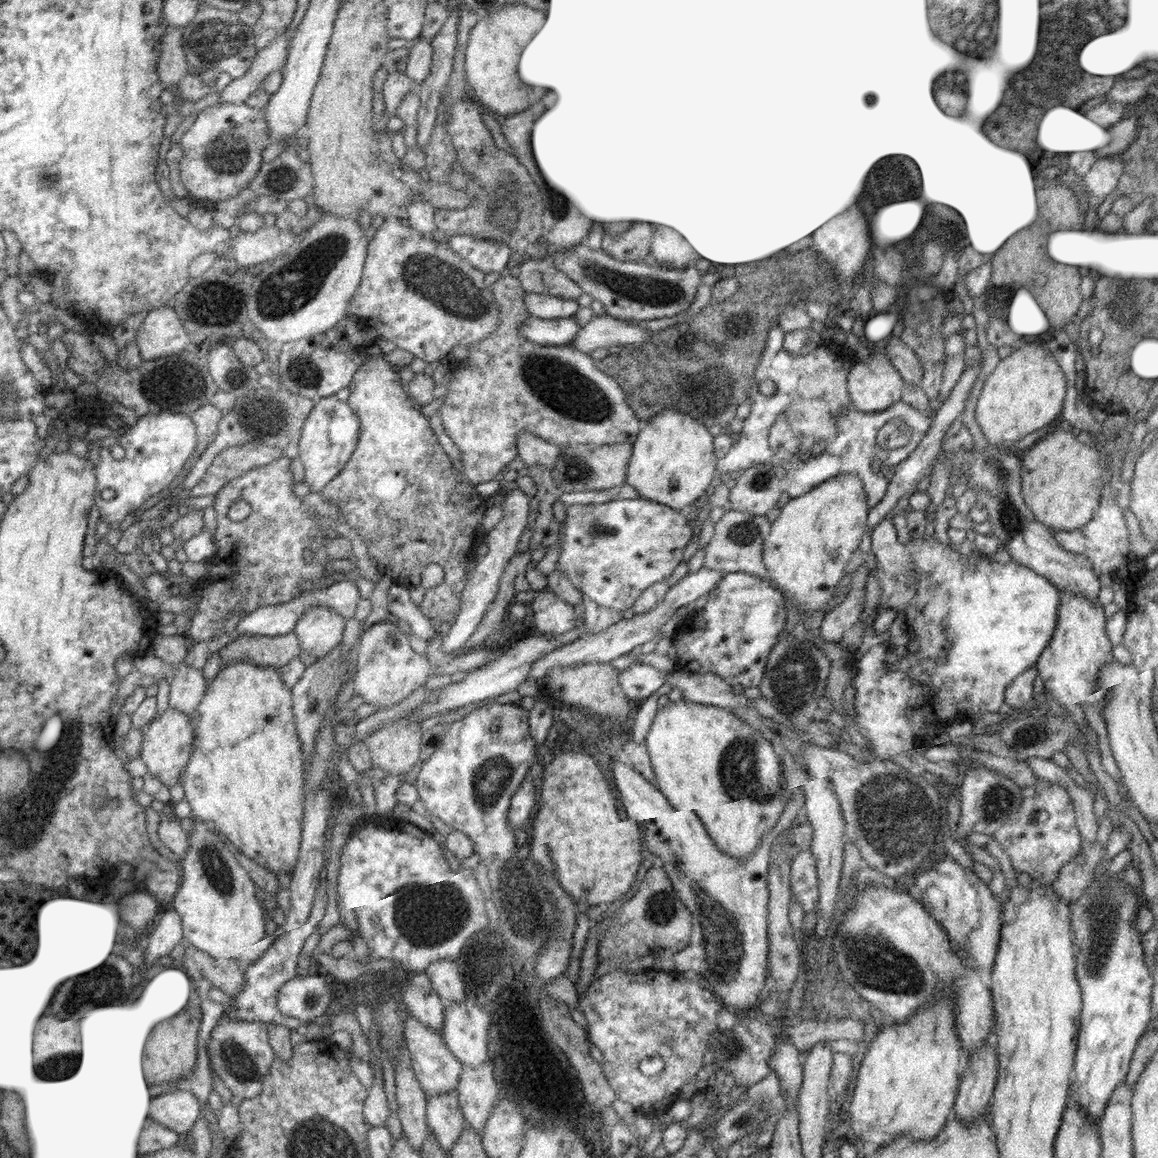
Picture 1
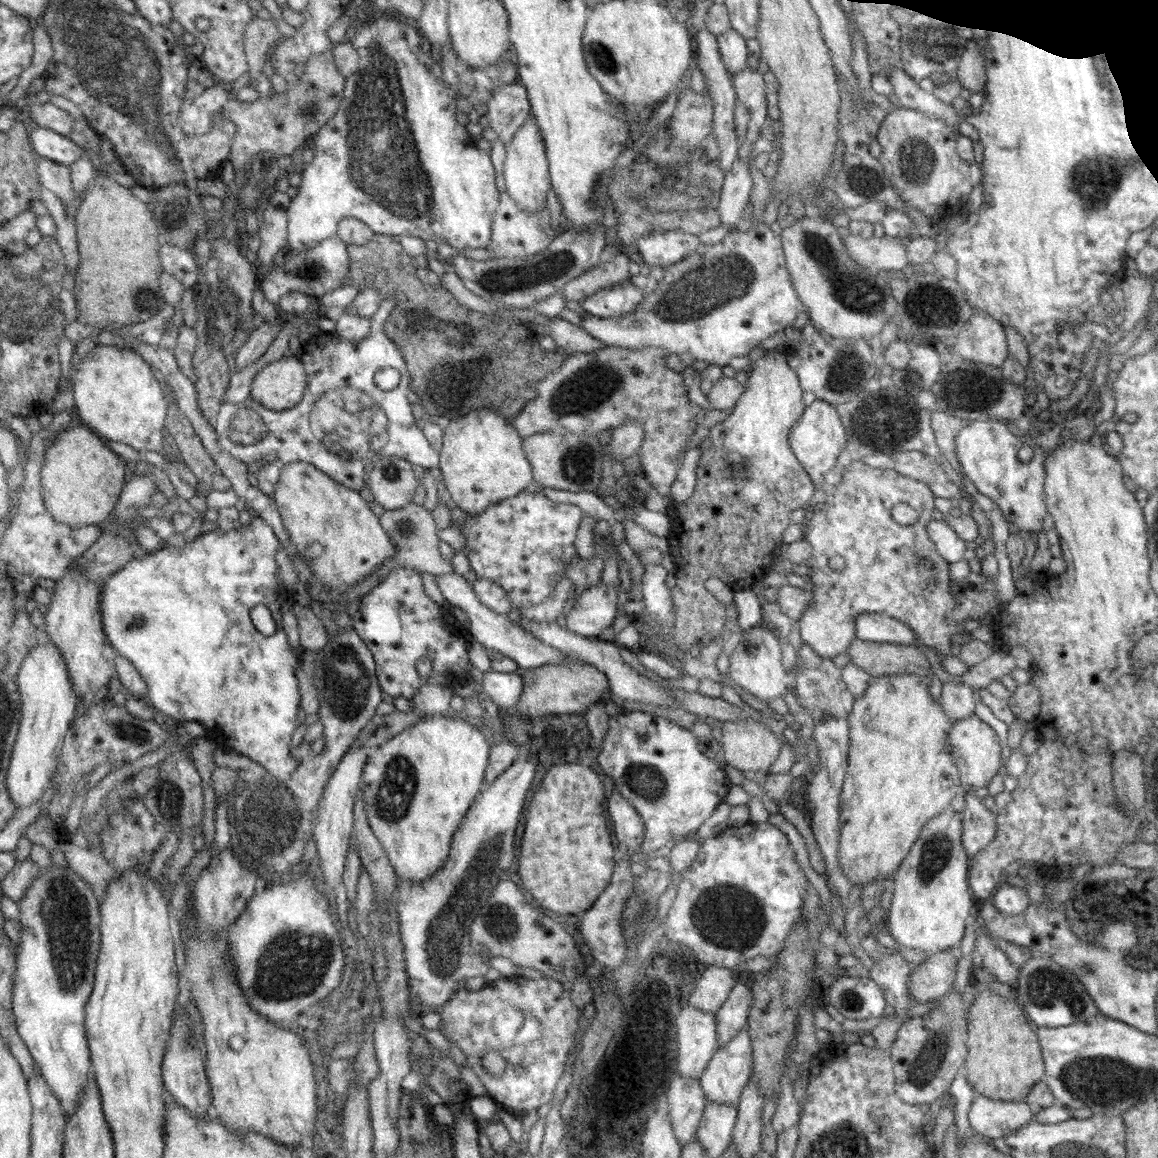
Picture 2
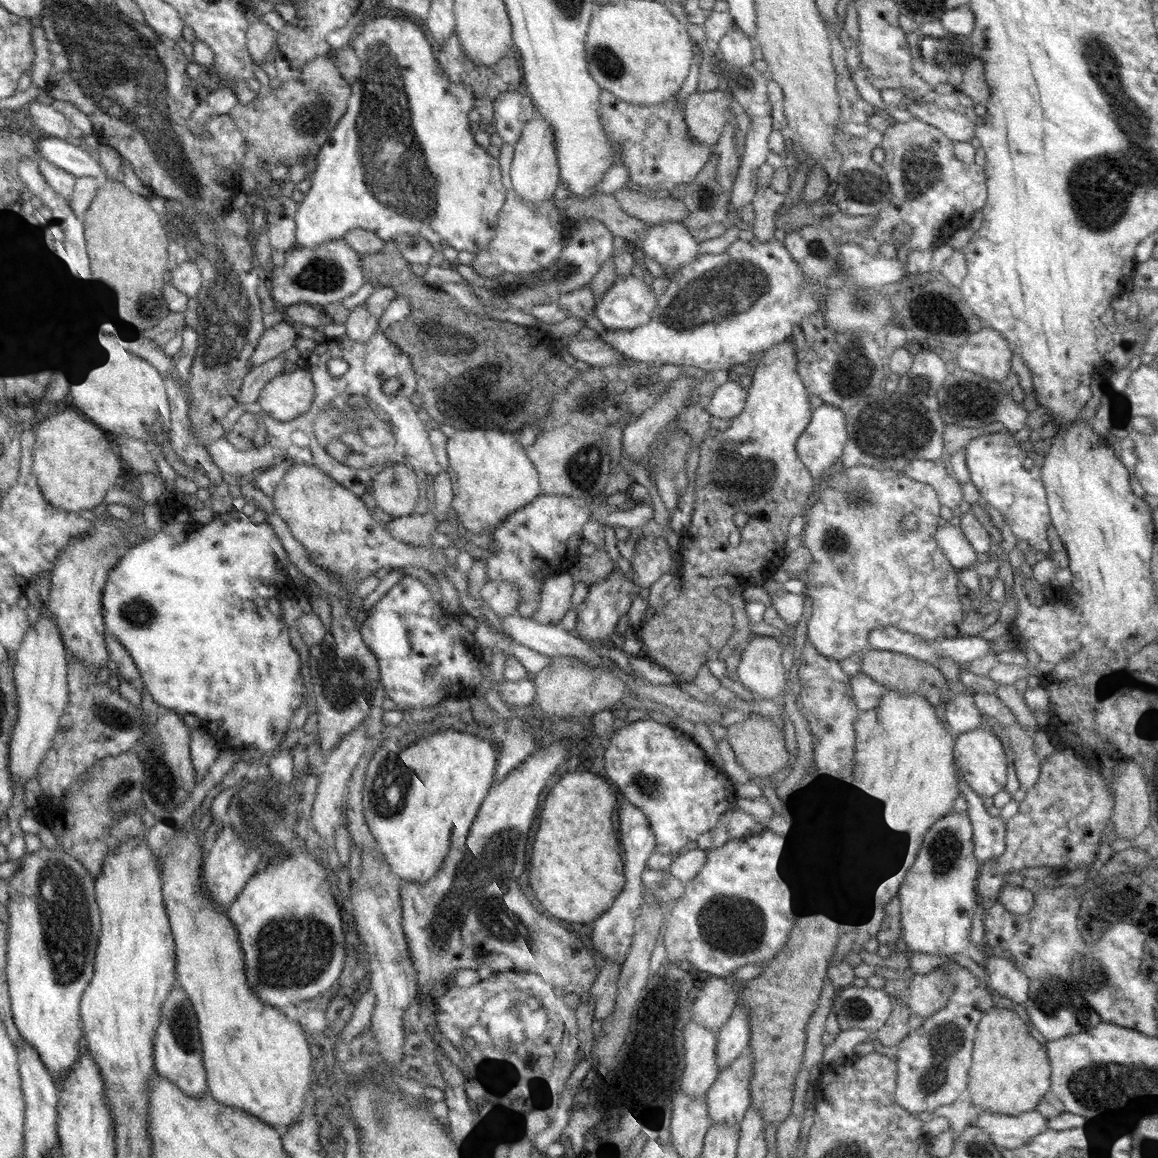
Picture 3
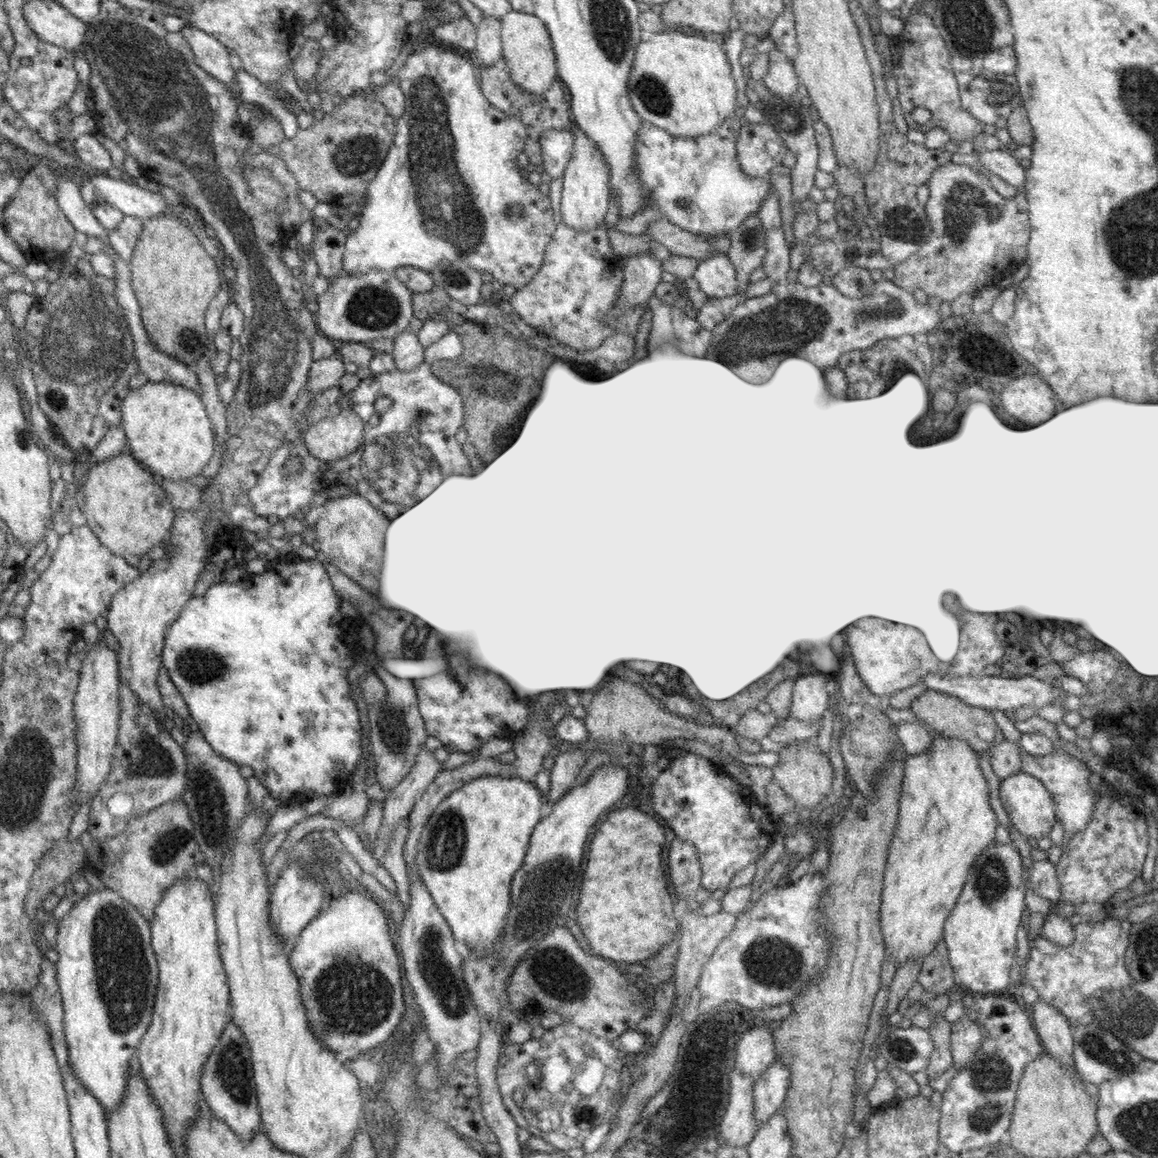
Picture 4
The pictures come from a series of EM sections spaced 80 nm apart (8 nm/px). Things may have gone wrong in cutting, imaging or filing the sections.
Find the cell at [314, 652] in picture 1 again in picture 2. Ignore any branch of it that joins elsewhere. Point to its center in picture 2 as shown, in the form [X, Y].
[891, 569]

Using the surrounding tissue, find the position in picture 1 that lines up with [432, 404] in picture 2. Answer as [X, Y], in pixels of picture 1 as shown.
[723, 414]

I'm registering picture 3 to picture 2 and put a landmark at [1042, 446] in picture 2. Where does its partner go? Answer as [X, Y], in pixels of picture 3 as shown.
[1047, 454]

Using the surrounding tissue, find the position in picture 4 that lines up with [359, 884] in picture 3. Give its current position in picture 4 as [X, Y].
[413, 937]

